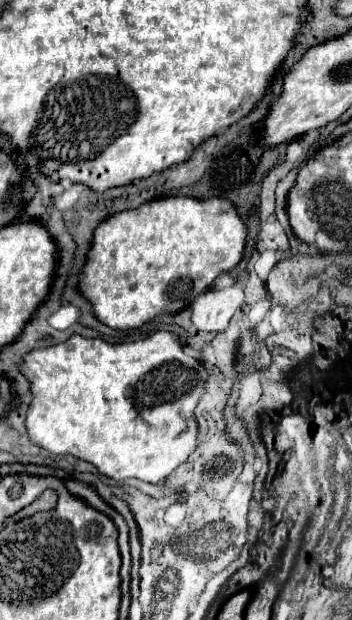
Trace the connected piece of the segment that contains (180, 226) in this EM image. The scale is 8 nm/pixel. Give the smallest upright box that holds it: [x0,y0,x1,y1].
[80,197,248,329]

